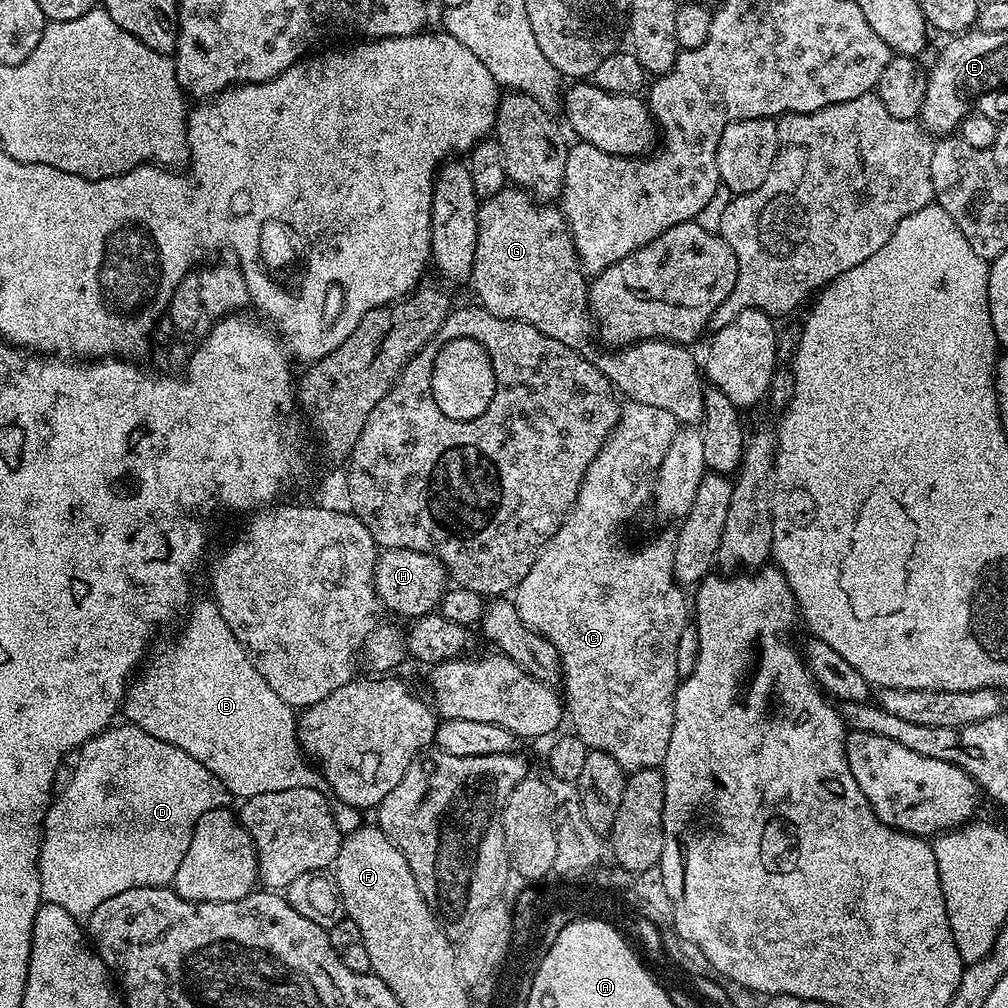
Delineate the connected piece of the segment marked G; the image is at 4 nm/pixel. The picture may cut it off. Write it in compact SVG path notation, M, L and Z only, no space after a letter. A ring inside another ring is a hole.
M506 186L494 198L483 201L478 214L478 238L470 284L476 287L479 303L490 314L503 320L521 320L562 342L576 348L584 336L586 324L586 273L576 257L568 223L559 207L537 202L519 186Z

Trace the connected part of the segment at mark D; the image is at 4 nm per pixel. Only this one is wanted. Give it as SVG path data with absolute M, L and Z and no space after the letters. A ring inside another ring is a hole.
M116 722L99 732L96 736L91 736L89 740L79 749L78 757L80 761L76 764L76 769L72 772L72 777L68 780L68 785L64 789L59 789L58 795L49 803L48 812L44 815L44 837L40 840L40 898L45 904L62 906L70 918L81 922L87 922L106 902L106 898L114 898L114 894L123 894L125 890L135 888L163 888L171 885L172 880L178 874L178 866L182 864L182 854L190 850L190 838L194 834L194 826L202 814L209 812L217 805L224 806L229 803L230 793L222 787L220 780L198 758L190 758L186 750L178 750L178 746L170 746L170 742L162 742L162 738L154 738L154 734L146 734L138 726L127 722Z

